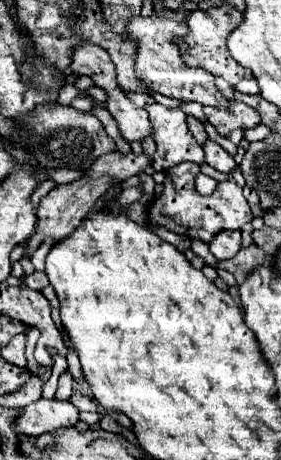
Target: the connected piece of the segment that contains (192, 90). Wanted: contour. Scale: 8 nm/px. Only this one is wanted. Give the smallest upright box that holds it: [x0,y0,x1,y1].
[128,16,228,110]

